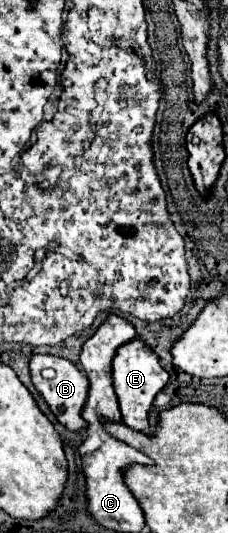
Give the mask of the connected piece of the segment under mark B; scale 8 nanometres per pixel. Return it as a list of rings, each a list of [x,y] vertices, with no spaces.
[[[33,354],[29,366],[31,366],[31,380],[33,380],[37,392],[45,398],[45,402],[49,404],[49,408],[57,416],[57,420],[73,432],[85,428],[87,422],[81,418],[81,410],[83,410],[83,404],[87,400],[89,382],[79,372],[79,368],[73,362],[65,360],[65,358],[49,356],[49,354]]]

